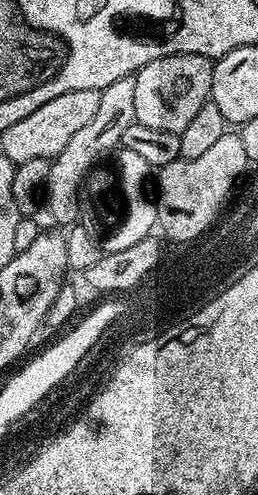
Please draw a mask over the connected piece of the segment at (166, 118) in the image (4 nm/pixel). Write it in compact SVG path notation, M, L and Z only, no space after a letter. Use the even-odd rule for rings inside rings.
M175 53L146 63L134 74L134 115L142 127L181 133L212 96L213 62L202 55Z

